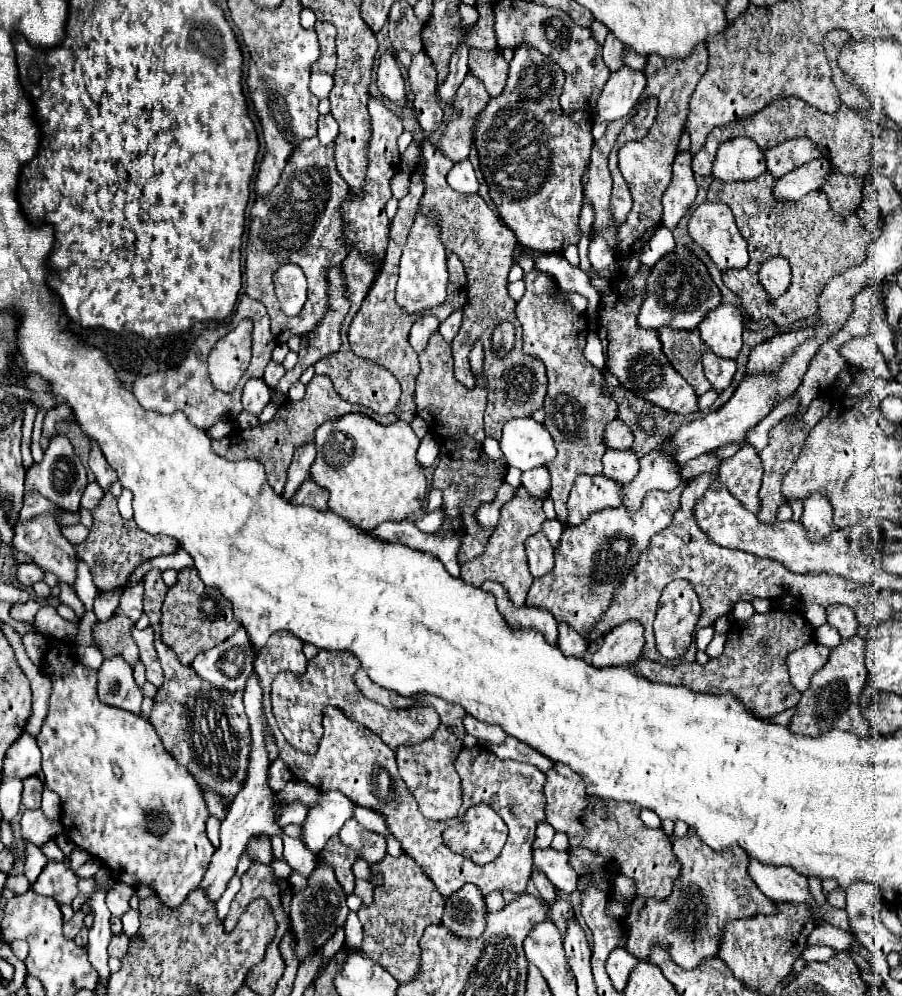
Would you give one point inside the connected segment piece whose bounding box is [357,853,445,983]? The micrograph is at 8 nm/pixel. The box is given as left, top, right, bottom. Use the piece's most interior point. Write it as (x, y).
(407, 902)

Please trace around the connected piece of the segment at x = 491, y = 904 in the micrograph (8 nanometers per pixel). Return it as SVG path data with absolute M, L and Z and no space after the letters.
M491 893L485 897L485 907L487 907L487 913L495 913L499 909L505 907L505 901L503 901L503 895L501 893Z

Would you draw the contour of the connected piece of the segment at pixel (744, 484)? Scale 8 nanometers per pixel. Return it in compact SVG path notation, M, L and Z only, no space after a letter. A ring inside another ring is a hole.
M741 447L731 459L721 461L719 481L733 489L733 497L743 501L743 505L755 505L759 511L759 487L763 477L763 465L753 447Z

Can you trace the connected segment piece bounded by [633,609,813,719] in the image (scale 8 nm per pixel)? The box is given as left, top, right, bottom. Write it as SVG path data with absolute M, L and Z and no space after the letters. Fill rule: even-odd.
M771 609L767 615L753 613L753 617L745 623L735 621L731 631L727 633L725 651L719 659L711 659L707 665L681 663L677 667L665 667L655 661L639 659L633 669L653 683L659 681L667 685L683 685L695 693L733 693L747 707L747 711L759 715L761 719L769 719L797 705L801 693L797 693L789 683L785 657L793 649L799 649L809 641L813 641L813 627L807 623L799 609L793 609L789 613L781 609Z

